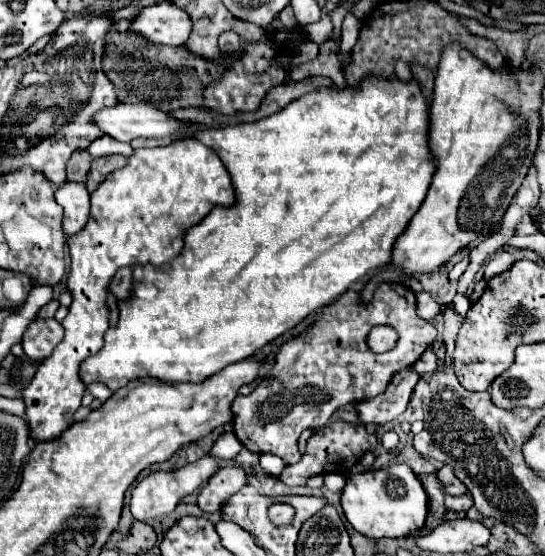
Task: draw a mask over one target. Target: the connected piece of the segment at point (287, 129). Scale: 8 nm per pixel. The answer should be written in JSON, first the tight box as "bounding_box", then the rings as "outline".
{"bounding_box":[81,77,433,391],"outline":[[[365,77],[365,81],[361,81],[359,89],[347,87],[343,91],[335,91],[335,89],[311,91],[311,93],[299,97],[297,101],[289,103],[279,113],[273,113],[271,117],[259,119],[255,123],[239,123],[233,127],[219,127],[219,129],[207,129],[203,125],[175,119],[173,115],[169,115],[161,109],[155,109],[149,103],[139,103],[139,105],[121,103],[115,107],[107,107],[107,109],[101,109],[93,117],[93,121],[99,125],[99,129],[105,135],[109,135],[117,141],[133,141],[137,137],[167,139],[177,133],[181,133],[181,139],[197,139],[203,145],[215,149],[215,153],[221,157],[223,165],[227,167],[231,181],[233,181],[233,189],[235,189],[233,205],[213,207],[213,211],[201,223],[193,225],[185,233],[183,253],[175,261],[171,261],[169,265],[155,267],[155,269],[153,269],[153,265],[135,265],[135,269],[133,269],[133,299],[119,303],[121,315],[119,315],[117,327],[109,329],[105,333],[103,349],[99,353],[87,357],[81,365],[81,379],[87,385],[97,381],[97,383],[107,385],[111,391],[117,391],[119,387],[125,387],[129,381],[141,379],[145,375],[163,379],[165,383],[201,383],[207,377],[215,375],[217,371],[225,369],[227,365],[233,365],[237,361],[251,357],[255,351],[265,347],[265,343],[269,345],[273,339],[277,339],[285,331],[293,329],[295,325],[299,325],[307,315],[315,313],[321,307],[327,307],[327,303],[331,303],[331,299],[339,299],[343,293],[347,293],[351,289],[351,285],[355,281],[365,277],[369,271],[389,263],[391,247],[393,247],[397,235],[407,227],[407,223],[411,221],[411,217],[415,215],[419,205],[423,203],[429,183],[431,183],[431,175],[433,175],[433,165],[429,165],[431,159],[429,159],[429,149],[427,149],[429,109],[427,109],[427,103],[425,103],[415,79],[411,79],[409,83],[403,83],[397,77],[395,79]]]}

